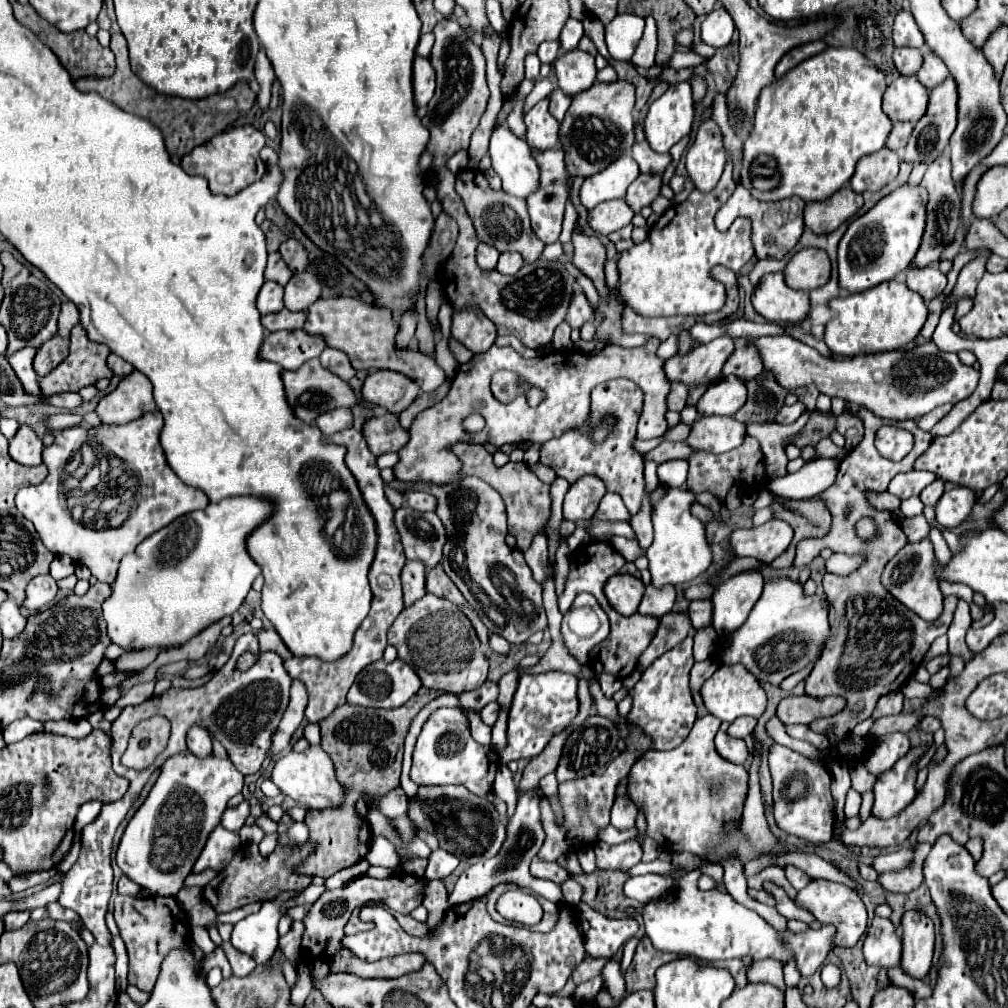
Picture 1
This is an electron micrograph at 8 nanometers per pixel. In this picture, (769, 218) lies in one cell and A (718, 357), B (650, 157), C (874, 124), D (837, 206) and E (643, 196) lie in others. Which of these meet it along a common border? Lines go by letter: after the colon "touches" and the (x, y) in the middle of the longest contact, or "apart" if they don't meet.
A: apart
B: apart
C: touches (770, 201)
D: touches (803, 214)
E: apart

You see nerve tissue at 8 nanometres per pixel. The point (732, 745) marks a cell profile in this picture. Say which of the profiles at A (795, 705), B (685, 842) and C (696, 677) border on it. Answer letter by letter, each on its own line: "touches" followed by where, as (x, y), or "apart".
A: apart
B: touches (719, 754)
C: apart

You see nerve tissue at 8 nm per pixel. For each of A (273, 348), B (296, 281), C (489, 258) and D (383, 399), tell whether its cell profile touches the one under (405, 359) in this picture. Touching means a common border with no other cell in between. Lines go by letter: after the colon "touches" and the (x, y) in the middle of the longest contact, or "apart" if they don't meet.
A: touches (316, 334)
B: touches (312, 303)
C: apart
D: touches (399, 372)

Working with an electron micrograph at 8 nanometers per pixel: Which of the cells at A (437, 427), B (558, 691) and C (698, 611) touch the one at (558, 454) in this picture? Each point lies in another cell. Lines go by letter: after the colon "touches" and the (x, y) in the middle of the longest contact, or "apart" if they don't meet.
A: touches (614, 379)
B: apart
C: apart

